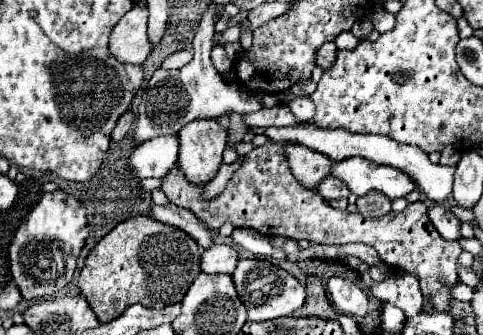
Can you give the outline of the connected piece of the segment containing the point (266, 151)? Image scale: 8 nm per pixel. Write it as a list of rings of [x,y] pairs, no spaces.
[[[269,141],[243,157],[241,167],[233,173],[229,185],[217,199],[205,201],[201,199],[201,191],[203,187],[193,187],[187,183],[179,167],[163,179],[163,193],[167,199],[177,207],[189,209],[197,219],[215,231],[229,221],[235,227],[255,229],[267,237],[287,237],[295,241],[307,239],[335,245],[365,243],[379,253],[385,265],[419,279],[423,299],[431,305],[431,313],[449,313],[453,303],[451,287],[457,283],[457,259],[463,249],[457,241],[441,239],[441,235],[433,231],[433,225],[425,215],[427,205],[423,201],[411,203],[401,213],[387,213],[383,217],[363,217],[361,213],[333,209],[325,203],[325,199],[321,199],[321,195],[315,191],[305,191],[305,187],[297,183],[287,163],[285,147],[277,147],[277,143]]]

